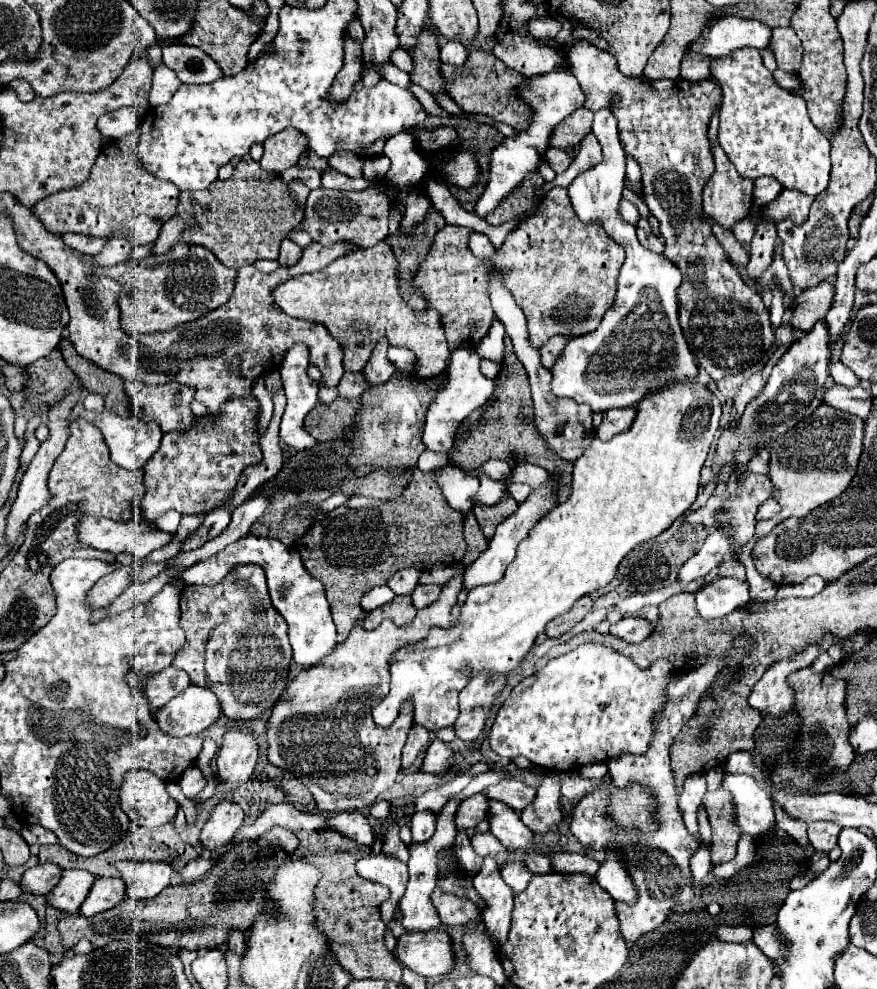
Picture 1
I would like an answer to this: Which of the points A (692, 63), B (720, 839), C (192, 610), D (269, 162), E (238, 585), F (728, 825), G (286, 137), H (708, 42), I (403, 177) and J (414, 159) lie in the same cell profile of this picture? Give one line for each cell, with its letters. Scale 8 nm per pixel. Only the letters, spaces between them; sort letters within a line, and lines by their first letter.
A
B F
C E
D G
H
I J

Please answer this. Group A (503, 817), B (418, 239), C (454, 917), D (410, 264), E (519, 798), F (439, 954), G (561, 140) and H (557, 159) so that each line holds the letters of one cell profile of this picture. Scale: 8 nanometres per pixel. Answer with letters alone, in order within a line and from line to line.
A
B D
C
E
F
G
H

